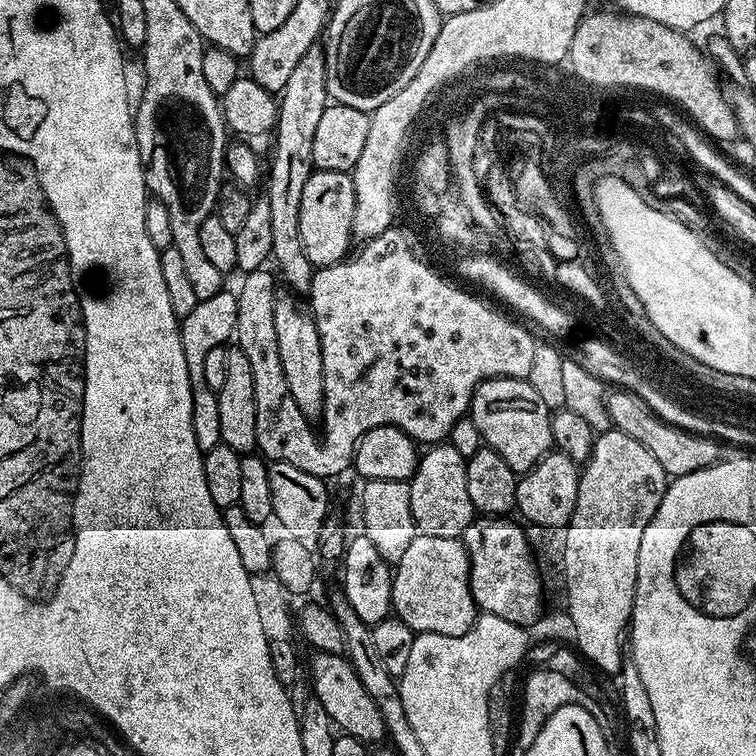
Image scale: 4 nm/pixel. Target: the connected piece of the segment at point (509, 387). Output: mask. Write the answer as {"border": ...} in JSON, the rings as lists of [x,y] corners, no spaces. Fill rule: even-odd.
{"border":[[[495,376],[493,380],[482,381],[472,395],[470,415],[474,426],[478,426],[481,441],[487,447],[493,448],[498,454],[502,454],[506,466],[510,466],[510,470],[514,470],[517,474],[530,471],[547,452],[553,451],[552,412],[549,411],[545,402],[542,402],[541,395],[534,390],[534,386],[530,384],[527,378],[515,380],[505,376]]]}

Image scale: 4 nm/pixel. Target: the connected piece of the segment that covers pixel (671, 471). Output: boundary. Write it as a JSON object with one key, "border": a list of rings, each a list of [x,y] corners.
{"border":[[[612,390],[607,393],[606,403],[608,416],[612,419],[612,428],[634,438],[634,442],[646,446],[646,450],[650,450],[650,454],[654,454],[658,466],[662,466],[665,476],[675,478],[694,474],[694,470],[702,470],[712,464],[720,463],[722,444],[719,439],[713,438],[711,435],[688,432],[684,428],[668,424],[638,394],[632,391]]]}

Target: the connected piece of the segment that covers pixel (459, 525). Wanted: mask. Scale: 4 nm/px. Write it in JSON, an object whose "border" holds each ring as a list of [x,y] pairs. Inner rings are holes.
{"border":[[[447,442],[433,444],[419,457],[416,473],[408,484],[410,510],[417,533],[434,538],[460,538],[471,526],[474,509],[466,491],[466,458]]]}

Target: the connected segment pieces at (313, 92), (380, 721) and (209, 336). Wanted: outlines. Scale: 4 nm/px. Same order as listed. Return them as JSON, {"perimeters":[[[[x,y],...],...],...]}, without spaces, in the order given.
{"perimeters":[[[[319,47],[311,48],[294,66],[290,82],[286,82],[284,91],[278,96],[278,121],[274,129],[276,146],[272,154],[272,166],[267,167],[268,192],[266,199],[270,202],[270,231],[272,235],[271,259],[280,266],[283,283],[293,293],[311,293],[313,266],[306,258],[302,246],[302,229],[298,227],[298,213],[302,210],[302,189],[311,178],[314,165],[314,133],[318,131],[318,122],[328,109],[330,97],[326,90],[328,71],[324,65],[324,54]]],[[[317,651],[315,655],[312,660],[311,691],[318,698],[318,702],[322,702],[326,714],[330,714],[333,725],[343,735],[363,740],[369,746],[375,745],[375,740],[383,741],[386,736],[384,719],[374,698],[370,698],[366,686],[362,686],[352,663],[343,655],[334,652]]],[[[225,290],[214,294],[214,298],[197,300],[194,310],[180,320],[180,337],[182,338],[182,354],[186,354],[186,370],[190,374],[190,390],[192,391],[192,421],[194,422],[194,442],[198,442],[201,453],[214,450],[214,446],[222,443],[222,422],[218,419],[217,389],[206,386],[205,363],[210,350],[223,348],[236,335],[238,322],[237,293]]]]}

